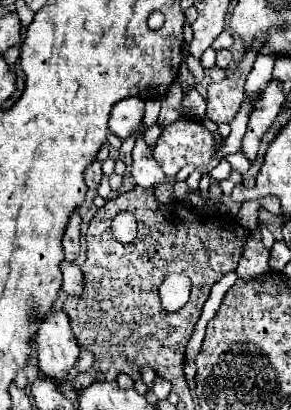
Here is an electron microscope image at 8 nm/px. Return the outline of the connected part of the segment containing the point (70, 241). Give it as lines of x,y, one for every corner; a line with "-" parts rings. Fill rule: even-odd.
75,210
71,216
69,216
69,224
67,224
67,230
65,230
65,260
74,263
77,254
79,254
79,224
81,224
81,216
79,212

